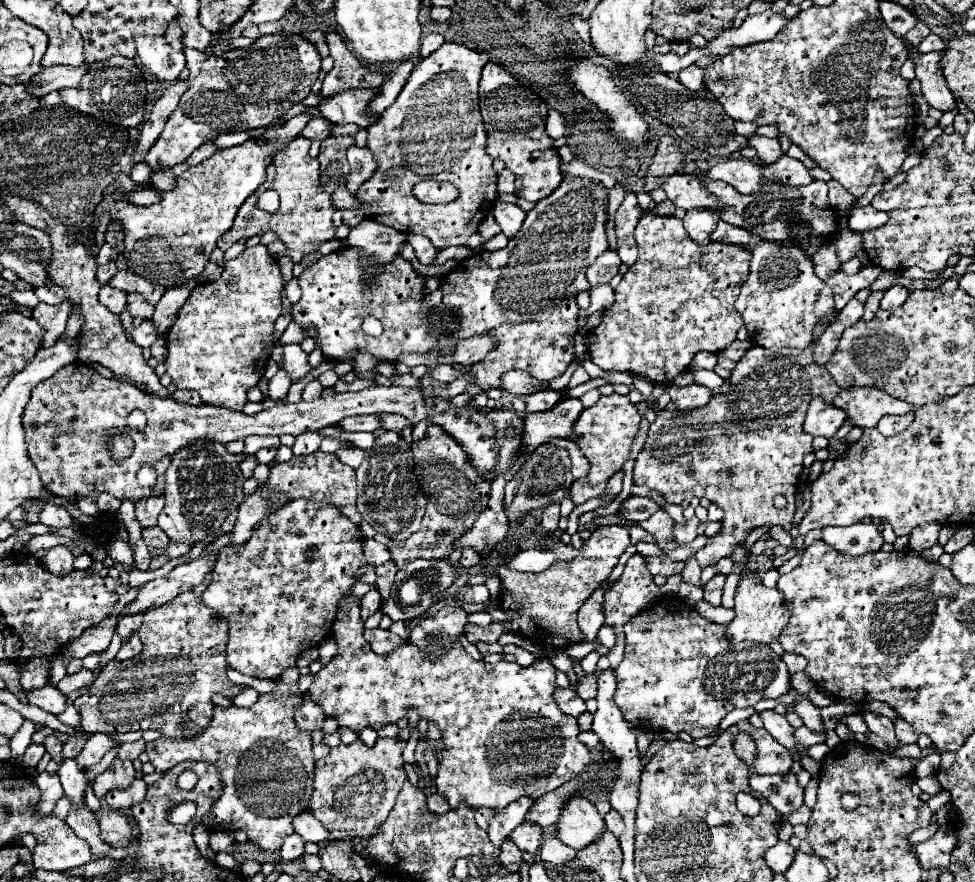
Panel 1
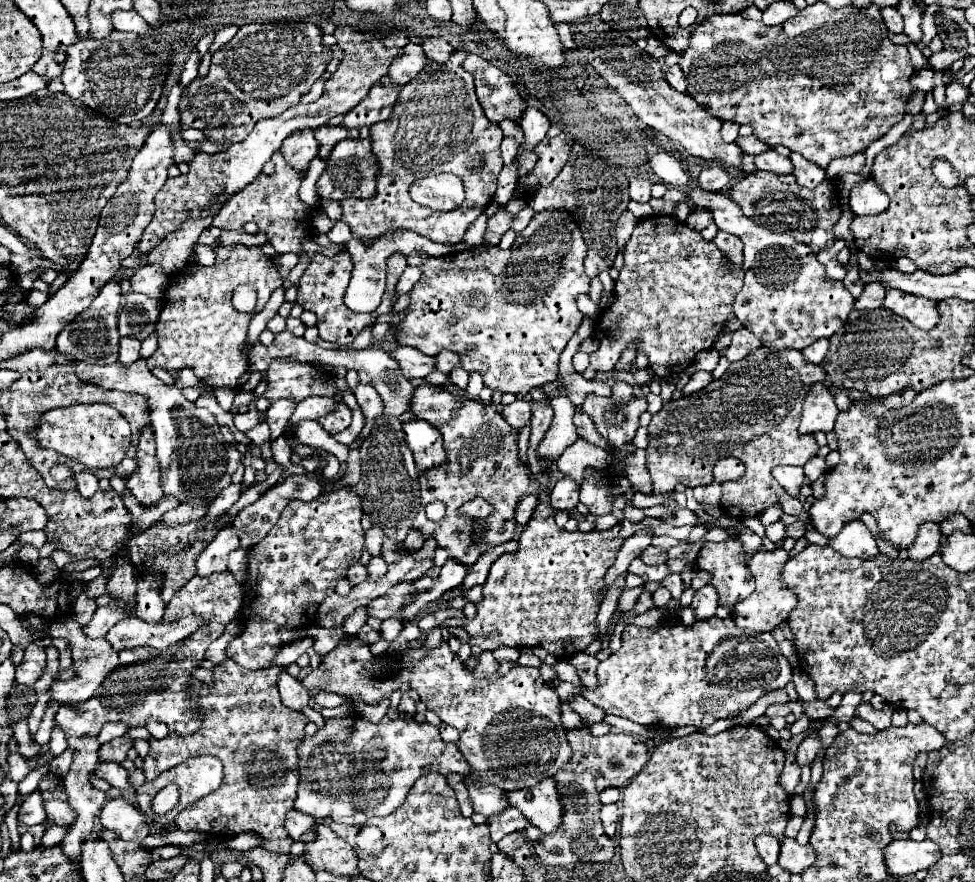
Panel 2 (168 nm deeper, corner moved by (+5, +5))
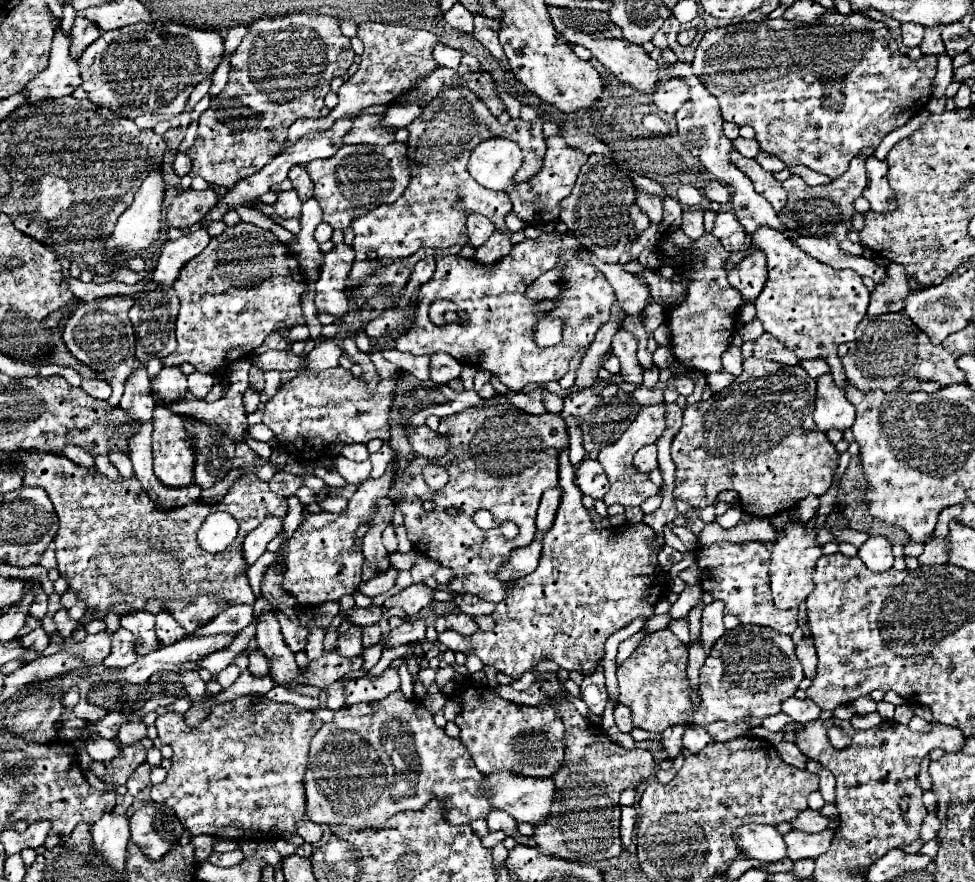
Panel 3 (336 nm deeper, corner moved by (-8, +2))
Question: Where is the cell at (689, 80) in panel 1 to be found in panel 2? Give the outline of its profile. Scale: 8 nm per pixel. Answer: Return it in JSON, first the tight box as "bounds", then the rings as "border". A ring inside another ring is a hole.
{"bounds":[665,65,685,91],"border":[[[673,65],[673,67],[669,67],[669,71],[667,71],[667,75],[665,75],[665,79],[669,81],[669,85],[671,87],[675,87],[677,91],[685,91],[685,75],[683,75],[683,71],[681,71],[681,67],[679,65]]]}

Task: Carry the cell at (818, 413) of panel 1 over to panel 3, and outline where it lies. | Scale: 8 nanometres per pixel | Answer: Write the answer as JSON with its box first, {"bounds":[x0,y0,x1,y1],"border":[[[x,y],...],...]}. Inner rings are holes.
{"bounds":[814,374,856,432],"border":[[[824,374],[816,380],[816,410],[814,422],[818,430],[828,432],[832,428],[846,430],[854,424],[856,408],[850,404],[842,388],[834,384],[830,374]]]}

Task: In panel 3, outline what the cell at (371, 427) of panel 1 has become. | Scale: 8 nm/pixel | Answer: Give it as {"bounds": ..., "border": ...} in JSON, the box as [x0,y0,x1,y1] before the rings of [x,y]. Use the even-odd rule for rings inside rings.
{"bounds":[264,354,402,460],"border":[[[378,354],[372,358],[380,382],[374,392],[368,392],[366,380],[356,380],[350,370],[330,368],[324,372],[298,374],[296,378],[284,382],[276,396],[264,406],[264,424],[276,434],[280,446],[296,460],[310,460],[322,454],[330,444],[368,444],[378,438],[382,442],[390,440],[388,412],[392,408],[392,398],[396,394],[396,378],[402,370],[396,364]]]}

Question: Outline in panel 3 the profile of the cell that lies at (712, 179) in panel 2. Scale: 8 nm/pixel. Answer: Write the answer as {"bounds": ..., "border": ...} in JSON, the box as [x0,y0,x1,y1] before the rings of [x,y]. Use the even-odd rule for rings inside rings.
{"bounds":[704,182,730,204],"border":[[[706,182],[704,186],[704,196],[710,200],[710,202],[718,202],[718,204],[724,204],[730,200],[730,190],[726,184],[722,182]]]}

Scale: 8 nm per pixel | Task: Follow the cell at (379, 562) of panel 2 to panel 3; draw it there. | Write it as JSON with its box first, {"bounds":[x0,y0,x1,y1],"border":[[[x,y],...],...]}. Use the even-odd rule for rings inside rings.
{"bounds":[358,568,398,598],"border":[[[390,568],[386,574],[376,574],[372,580],[362,582],[360,588],[358,588],[358,592],[362,592],[368,598],[374,598],[378,594],[384,594],[384,592],[388,592],[394,586],[396,576],[398,576],[398,570],[396,568]]]}

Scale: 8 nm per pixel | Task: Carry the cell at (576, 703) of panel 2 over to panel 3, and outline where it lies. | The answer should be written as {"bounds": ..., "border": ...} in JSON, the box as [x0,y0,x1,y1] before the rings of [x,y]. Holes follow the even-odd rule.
{"bounds":[614,704,634,732],"border":[[[620,704],[616,710],[614,710],[614,718],[616,718],[616,724],[622,732],[632,732],[634,730],[634,722],[632,722],[632,710],[624,704]]]}

